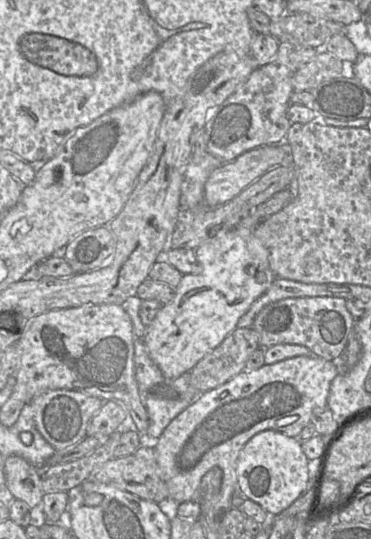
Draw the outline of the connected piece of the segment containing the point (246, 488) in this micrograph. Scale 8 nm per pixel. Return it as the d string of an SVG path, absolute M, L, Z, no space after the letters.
M267 429L255 434L242 448L237 461L237 488L248 498L259 504L267 513L278 515L290 507L309 487L312 465L304 454L299 438Z

